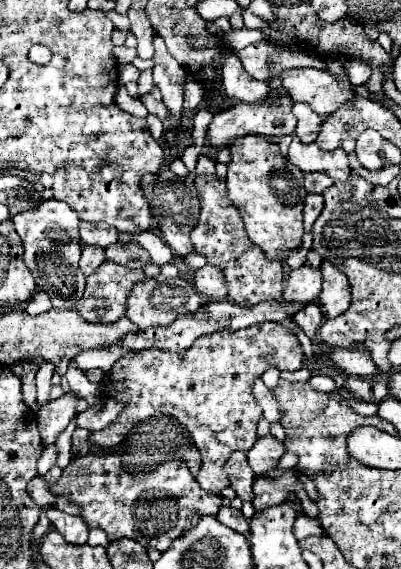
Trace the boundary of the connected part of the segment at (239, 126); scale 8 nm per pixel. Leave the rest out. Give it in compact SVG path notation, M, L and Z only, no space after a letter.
M288 94L284 96L284 110L272 110L272 106L260 106L260 104L256 104L256 106L252 106L252 104L236 104L230 110L214 114L214 118L212 118L212 122L210 122L208 130L206 130L206 138L208 138L208 142L210 142L210 146L214 150L222 150L224 146L232 144L236 138L246 136L246 134L264 134L264 136L292 134L294 126L296 126L296 118L292 116L290 106L292 106L292 102L288 102Z

